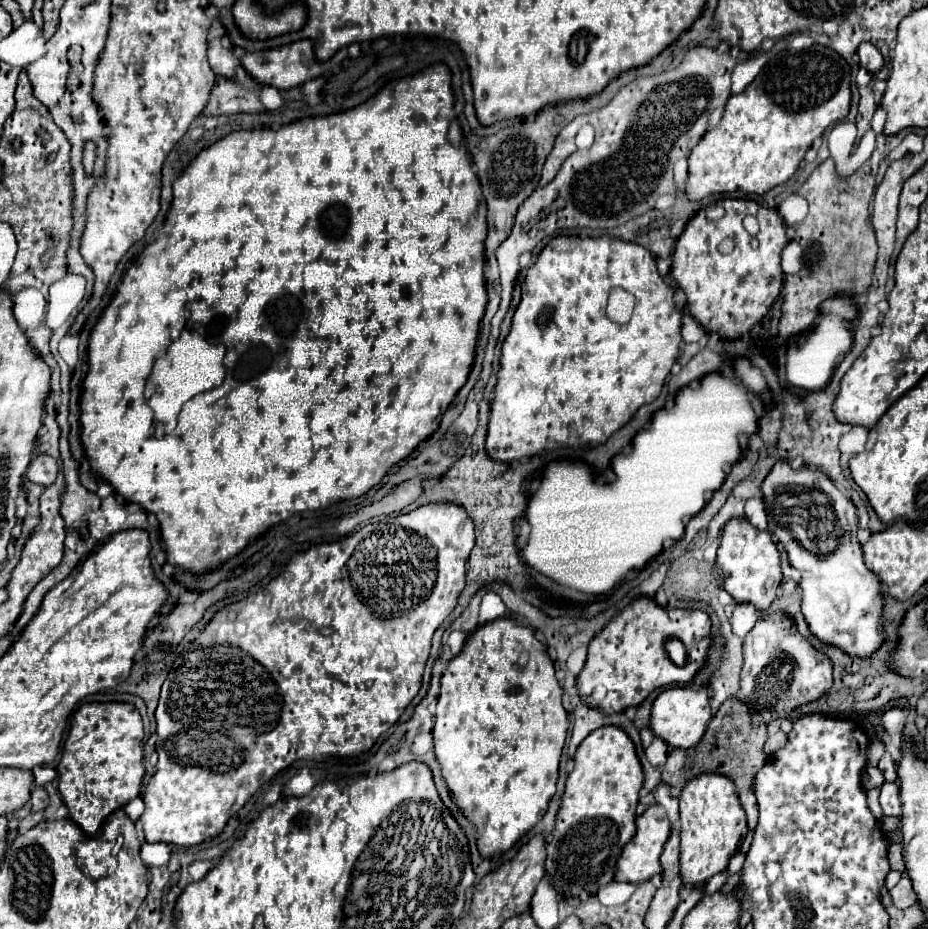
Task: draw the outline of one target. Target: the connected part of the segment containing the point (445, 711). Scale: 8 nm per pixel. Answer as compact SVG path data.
M498 617L494 621L488 621L488 623L480 625L466 639L464 649L456 657L452 657L448 661L448 667L446 667L446 671L442 675L440 695L438 695L438 709L436 709L436 723L434 723L434 729L432 729L434 751L436 751L436 759L442 765L442 775L446 779L446 783L448 783L448 789L456 797L456 803L460 805L464 815L476 825L476 831L478 831L478 851L484 857L492 857L496 853L508 851L526 831L530 831L544 817L544 813L548 809L548 801L556 793L558 763L560 763L560 755L562 755L562 747L564 747L564 739L566 739L566 731L568 731L568 713L562 707L562 687L560 687L560 683L558 683L554 673L556 673L554 661L548 655L546 643L536 639L534 629L526 627L526 625L520 625L512 617Z

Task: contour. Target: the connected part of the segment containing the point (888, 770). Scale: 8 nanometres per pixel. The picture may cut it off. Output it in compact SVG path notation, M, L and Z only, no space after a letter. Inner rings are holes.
M884 753L884 757L880 759L878 763L878 769L884 773L884 779L886 781L896 781L896 763L892 761L892 755L890 753Z

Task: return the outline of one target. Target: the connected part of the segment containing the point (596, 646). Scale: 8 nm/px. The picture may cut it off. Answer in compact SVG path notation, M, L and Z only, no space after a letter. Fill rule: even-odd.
M638 597L632 601L628 607L624 607L588 645L588 657L584 663L584 669L578 675L578 693L584 699L584 703L604 711L604 713L618 713L624 711L630 705L640 705L656 687L668 685L668 683L688 683L696 671L702 667L706 649L710 645L710 619L702 611L690 611L684 609L682 615L680 611L668 611L660 607L652 597ZM668 639L680 639L686 647L686 663L682 667L674 665L664 649L664 643Z

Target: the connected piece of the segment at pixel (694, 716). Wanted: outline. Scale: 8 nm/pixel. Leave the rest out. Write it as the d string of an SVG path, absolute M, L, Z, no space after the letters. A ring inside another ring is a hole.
M706 685L692 689L692 687L674 687L662 691L656 701L652 703L652 715L650 715L650 729L656 737L664 739L672 747L694 747L704 731L708 721L712 719L712 709L710 709L710 697Z

